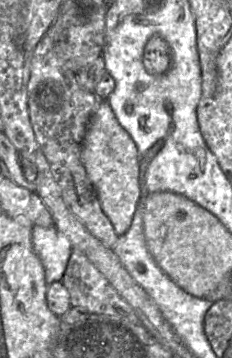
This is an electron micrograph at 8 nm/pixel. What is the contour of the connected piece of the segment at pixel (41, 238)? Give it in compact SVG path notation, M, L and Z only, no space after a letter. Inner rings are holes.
M55 226L32 228L32 246L44 270L47 285L61 281L72 254L70 240Z

